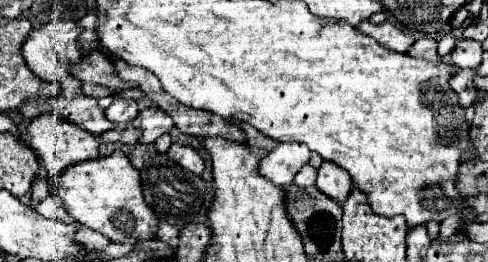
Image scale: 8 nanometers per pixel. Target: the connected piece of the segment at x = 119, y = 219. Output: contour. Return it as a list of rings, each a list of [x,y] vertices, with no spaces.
[[[123,154],[87,160],[87,162],[67,168],[61,174],[59,186],[55,192],[63,198],[67,212],[81,226],[87,226],[107,236],[111,242],[137,244],[137,242],[155,238],[159,218],[145,204],[139,172],[131,166],[127,156]]]

